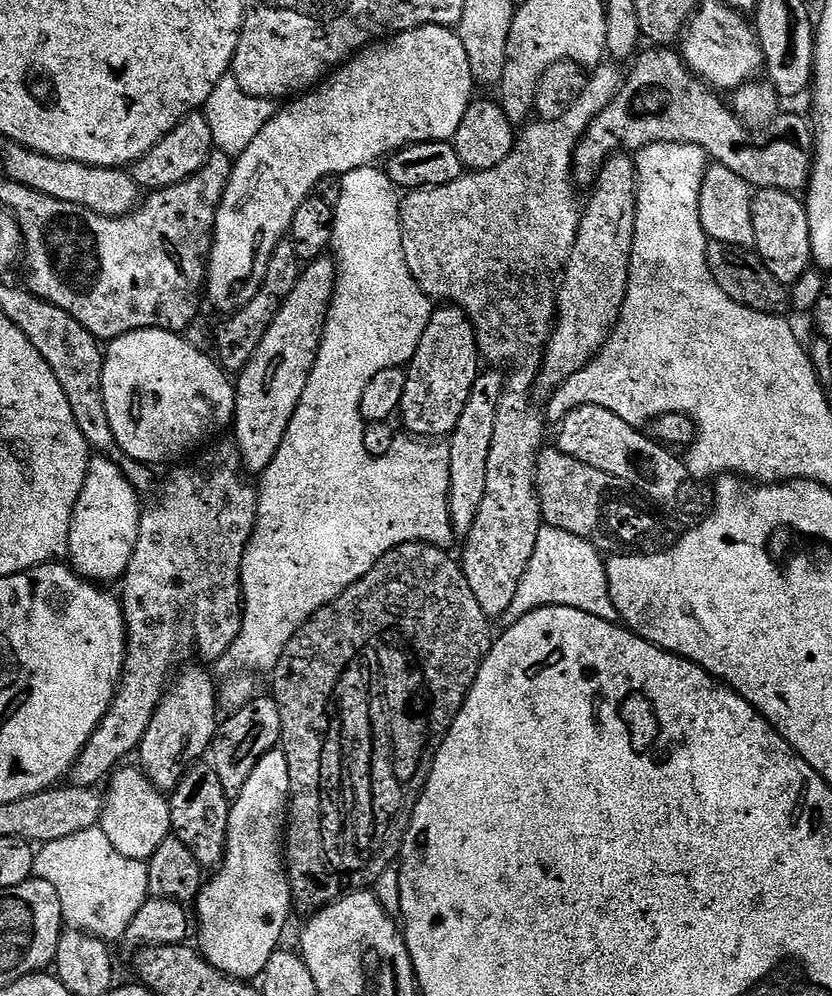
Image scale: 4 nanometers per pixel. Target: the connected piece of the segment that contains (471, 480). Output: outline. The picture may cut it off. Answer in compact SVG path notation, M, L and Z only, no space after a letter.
M481 371L470 390L469 401L462 410L461 420L450 435L450 490L448 491L448 513L452 516L452 531L457 537L467 537L468 531L478 518L478 510L482 510L482 498L486 498L486 466L490 463L490 442L494 442L494 418L498 418L498 402L504 393L505 377L499 371Z

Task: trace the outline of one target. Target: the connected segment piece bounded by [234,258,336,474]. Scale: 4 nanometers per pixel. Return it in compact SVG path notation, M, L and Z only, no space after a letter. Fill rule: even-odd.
M326 259L311 261L301 271L294 290L290 290L290 298L286 298L282 310L278 310L278 318L270 322L262 346L254 350L254 358L250 358L235 381L234 444L240 449L241 465L249 473L263 474L270 462L274 462L274 454L278 454L278 446L282 446L290 418L294 418L294 410L298 410L302 390L306 390L306 382L320 349L320 335L328 321L332 291L336 289L336 261Z

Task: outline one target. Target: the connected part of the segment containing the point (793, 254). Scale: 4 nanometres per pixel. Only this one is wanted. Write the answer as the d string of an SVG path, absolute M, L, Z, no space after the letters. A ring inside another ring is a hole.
M762 188L752 197L752 213L755 251L780 284L791 286L798 283L813 267L810 222L805 201L790 192Z

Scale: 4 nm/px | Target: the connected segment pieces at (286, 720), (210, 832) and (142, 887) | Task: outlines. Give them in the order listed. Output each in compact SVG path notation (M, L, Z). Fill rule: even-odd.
M403 544L386 553L365 576L350 586L334 602L318 610L290 638L282 658L271 673L271 695L281 710L280 748L286 754L290 766L290 815L286 825L286 867L288 879L292 881L292 899L295 907L305 914L313 914L328 904L335 903L348 893L361 891L367 880L376 880L388 867L397 863L404 836L416 809L416 802L424 790L424 784L432 769L434 758L460 713L468 692L474 686L478 670L487 658L494 643L494 631L490 617L478 606L474 590L464 577L463 567L448 557L445 549L434 544Z
M204 762L191 768L175 792L171 793L170 803L173 833L182 842L186 842L186 846L190 846L190 854L198 858L201 868L219 869L224 863L224 851L228 845L228 823L232 810L230 797L222 788L214 768Z
M99 826L82 830L82 834L70 834L70 838L58 838L43 845L36 852L32 871L35 879L50 882L50 886L58 890L58 902L62 902L64 923L69 929L86 932L105 942L123 941L127 937L130 922L134 922L134 914L138 914L138 910L142 910L142 906L150 898L147 863L118 854L118 850L114 850L114 845L110 843L110 838L106 838L103 828Z

